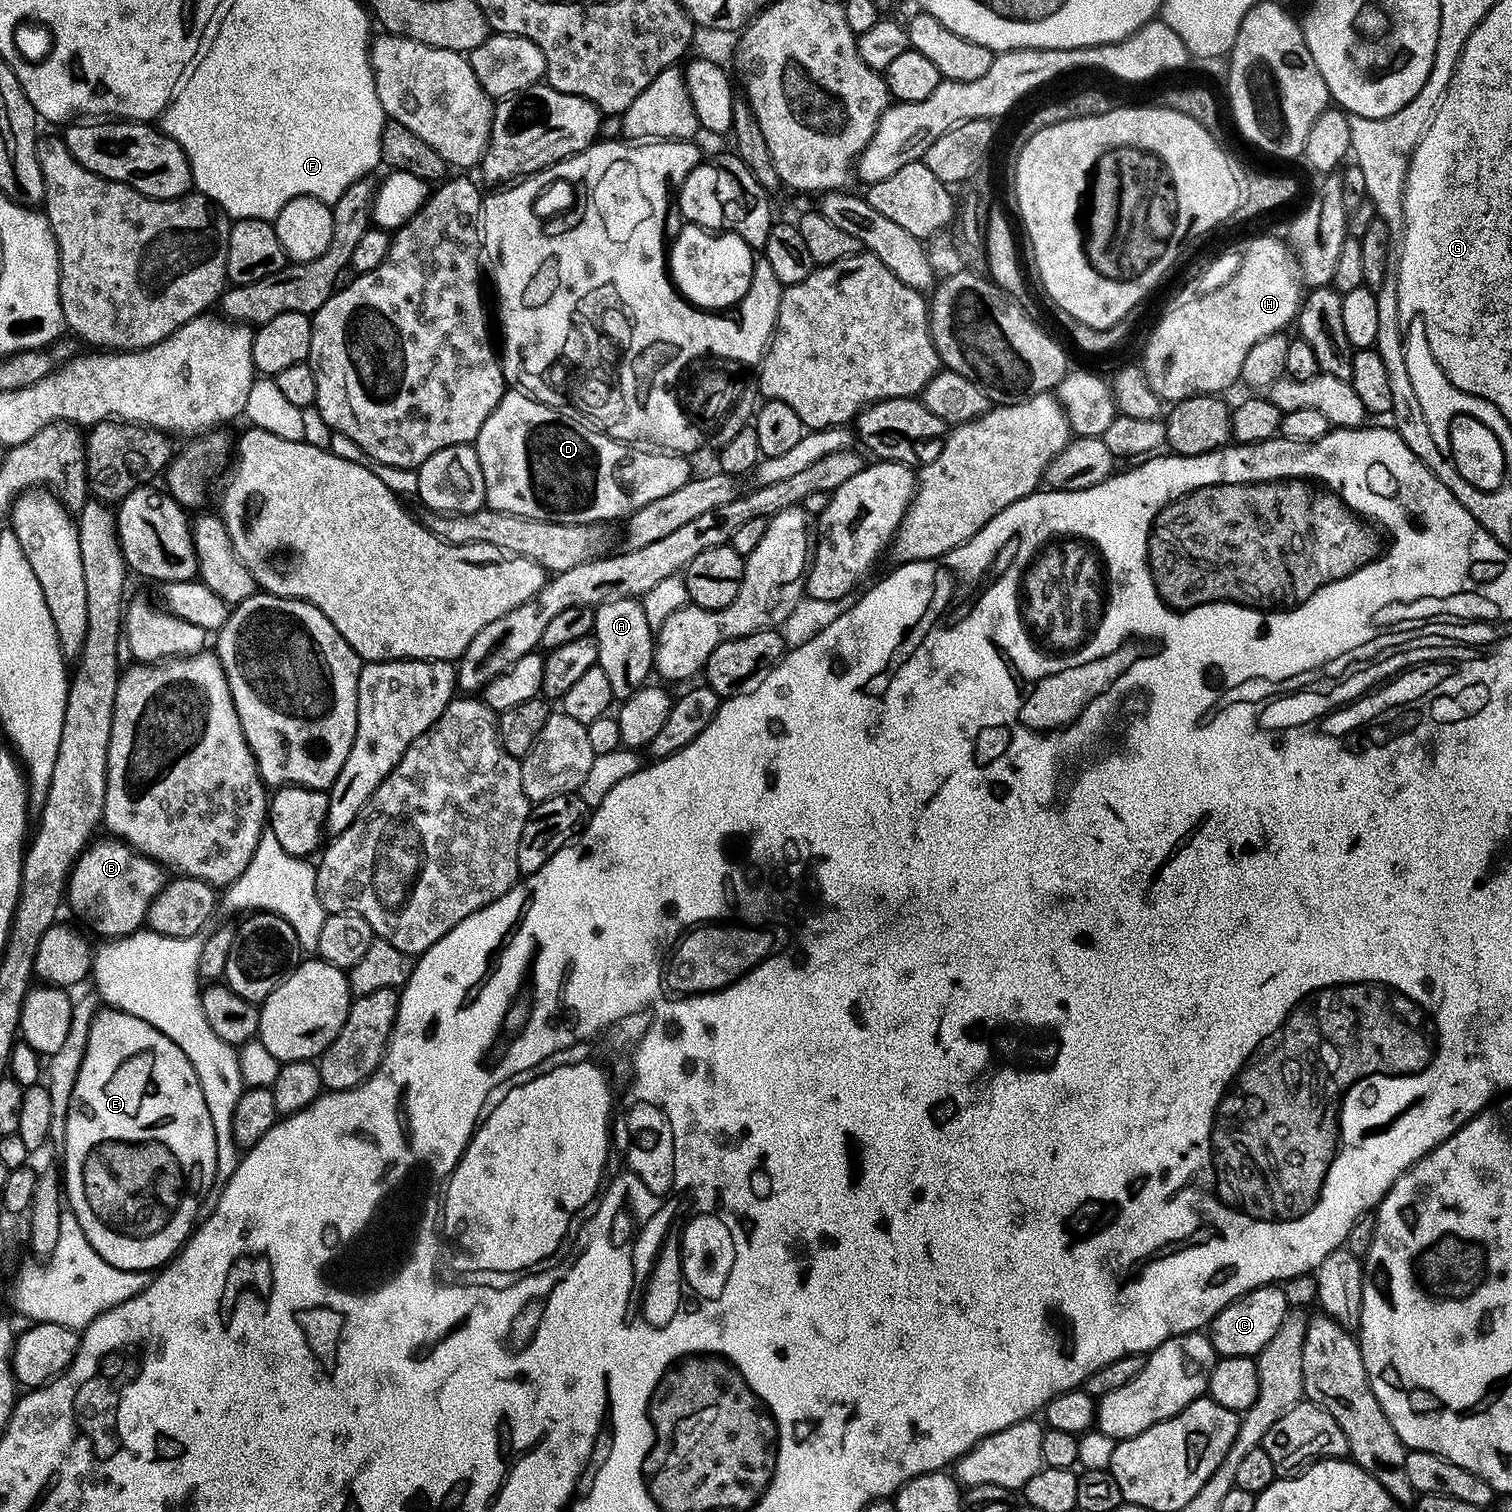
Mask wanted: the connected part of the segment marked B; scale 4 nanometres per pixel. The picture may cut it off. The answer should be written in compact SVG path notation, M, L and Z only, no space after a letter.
M97 839L89 843L76 859L68 877L66 904L67 907L72 907L100 938L119 938L141 931L145 927L150 902L154 902L154 898L163 890L166 872L155 860L143 856L123 840L107 839Z

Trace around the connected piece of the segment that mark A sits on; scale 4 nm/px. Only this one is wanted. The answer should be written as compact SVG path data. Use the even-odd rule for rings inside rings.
M635 596L601 604L595 609L595 613L594 639L598 646L597 665L606 670L613 701L629 700L638 689L649 683L648 675L650 677L653 675L652 659L656 653L654 626L646 618L643 603Z

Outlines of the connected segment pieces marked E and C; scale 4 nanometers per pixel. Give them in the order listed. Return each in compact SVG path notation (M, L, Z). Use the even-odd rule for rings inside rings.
M101 1007L89 1027L85 1056L82 1058L81 1069L78 1070L73 1094L69 1100L62 1141L64 1141L62 1192L66 1197L67 1207L78 1218L78 1226L82 1226L82 1234L86 1234L90 1246L94 1246L94 1250L98 1250L98 1254L102 1254L102 1258L110 1262L110 1266L118 1266L118 1270L151 1273L153 1270L163 1268L183 1248L197 1227L200 1207L214 1182L216 1173L214 1122L210 1122L210 1110L206 1110L206 1098L202 1098L202 1086L198 1086L198 1074L194 1074L194 1066L190 1066L190 1058L186 1058L186 1054L182 1054L179 1046L170 1038L166 1038L166 1034L150 1026L150 1022L134 1018L134 1014L123 1012L118 1008Z
M1264 1284L1261 1288L1250 1290L1246 1295L1231 1300L1228 1305L1212 1319L1206 1335L1211 1340L1217 1357L1250 1356L1257 1357L1260 1351L1274 1338L1282 1318L1286 1318L1289 1307L1283 1287L1276 1284Z

